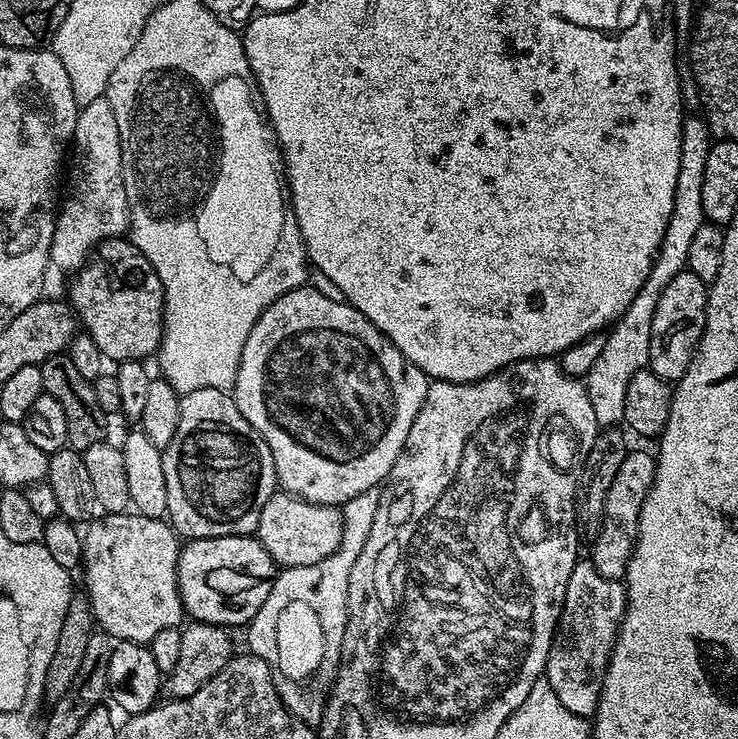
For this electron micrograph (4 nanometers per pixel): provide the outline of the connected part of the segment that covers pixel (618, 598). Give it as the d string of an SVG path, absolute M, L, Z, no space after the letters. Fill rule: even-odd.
M577 559L574 570L570 570L564 609L560 612L560 622L544 667L544 676L570 714L595 717L612 647L627 605L628 594L621 581L602 578L602 574L594 570L591 559Z

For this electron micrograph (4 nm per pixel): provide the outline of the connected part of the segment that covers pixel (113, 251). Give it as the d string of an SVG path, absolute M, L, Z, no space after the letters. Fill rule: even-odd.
M117 238L103 240L95 252L89 256L83 268L71 277L72 289L67 299L70 301L73 312L76 313L83 331L97 343L103 359L110 362L121 360L147 361L147 356L155 357L160 351L160 339L164 333L164 291L162 282L154 270L154 266L134 246L131 239Z

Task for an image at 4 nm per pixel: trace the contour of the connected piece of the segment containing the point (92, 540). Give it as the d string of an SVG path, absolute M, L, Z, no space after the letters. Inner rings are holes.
M104 514L93 519L87 528L82 536L82 573L84 572L84 584L88 587L86 595L92 607L92 617L96 619L97 625L113 641L129 640L146 645L151 645L154 634L177 627L181 623L179 620L185 619L186 613L176 585L176 568L179 566L182 544L171 523L164 518L150 518L139 514Z

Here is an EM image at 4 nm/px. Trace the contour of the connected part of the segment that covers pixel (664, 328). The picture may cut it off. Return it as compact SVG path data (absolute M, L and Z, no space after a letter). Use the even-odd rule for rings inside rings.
M687 270L680 272L670 281L670 286L662 290L658 306L654 306L654 318L650 322L650 354L647 367L658 378L675 382L686 374L696 351L698 342L706 326L706 306L708 305L709 285L698 278L698 274Z

